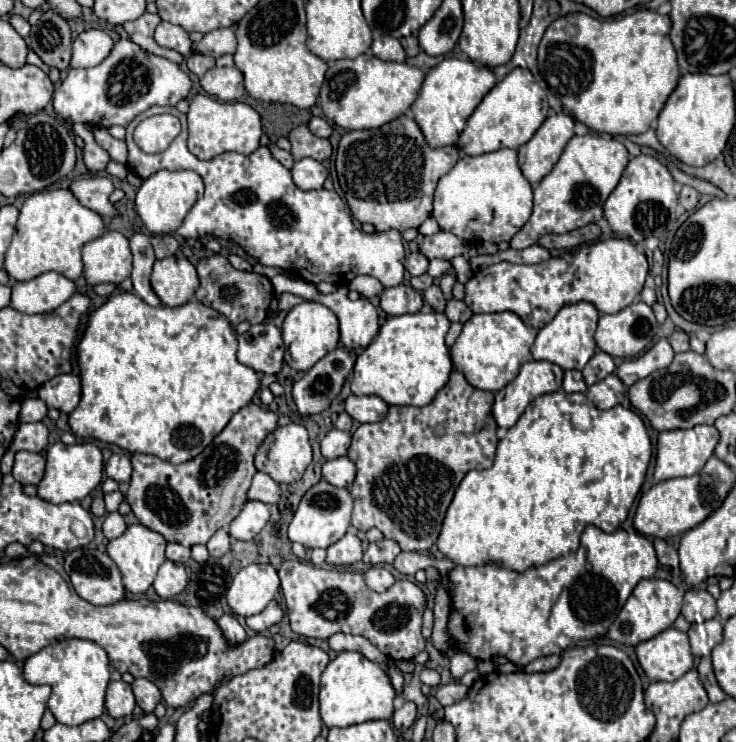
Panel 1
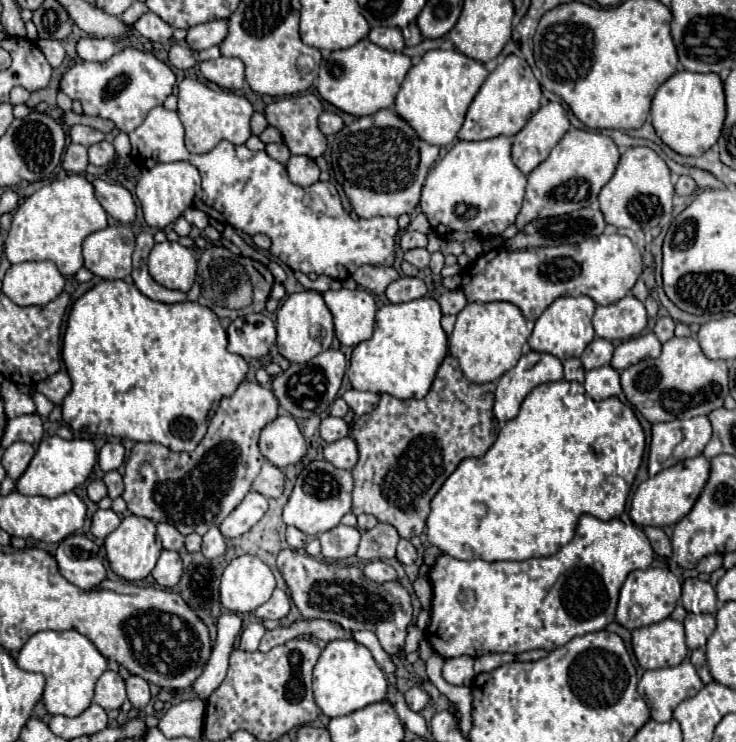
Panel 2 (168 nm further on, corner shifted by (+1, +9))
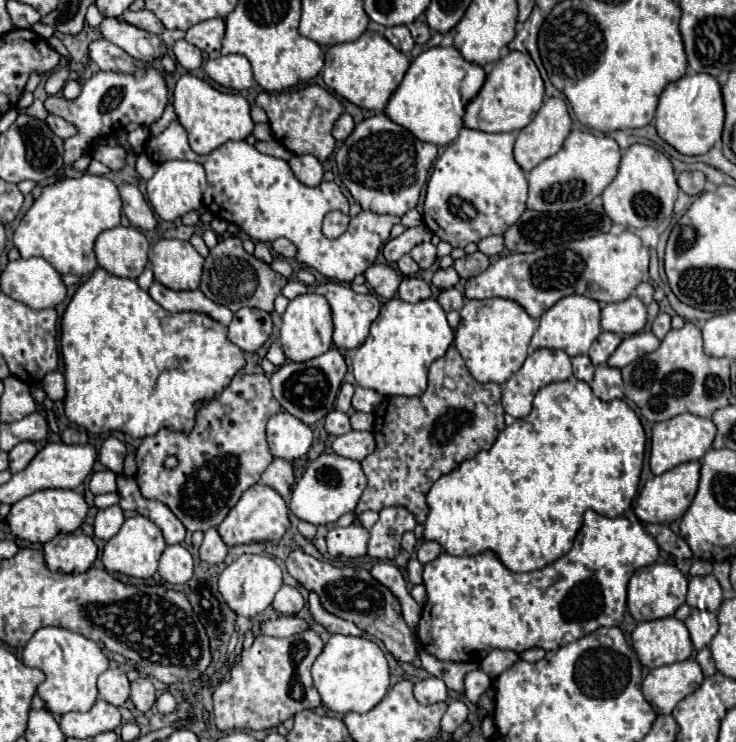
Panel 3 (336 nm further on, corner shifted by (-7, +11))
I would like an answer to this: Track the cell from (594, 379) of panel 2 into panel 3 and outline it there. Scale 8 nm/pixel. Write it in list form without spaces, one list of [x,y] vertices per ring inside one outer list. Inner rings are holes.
[[[598,365],[594,381],[590,383],[594,395],[602,401],[612,401],[612,399],[622,399],[624,397],[624,383],[620,369],[608,367],[608,365]]]

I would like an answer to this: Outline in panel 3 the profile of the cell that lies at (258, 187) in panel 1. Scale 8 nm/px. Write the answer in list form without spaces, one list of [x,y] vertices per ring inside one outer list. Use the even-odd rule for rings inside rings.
[[[172,121],[158,137],[150,137],[144,151],[154,163],[164,163],[170,159],[200,163],[208,177],[206,207],[212,215],[238,225],[254,241],[272,243],[278,237],[290,239],[298,249],[296,259],[320,271],[328,279],[350,283],[358,273],[364,273],[364,269],[374,263],[382,245],[388,241],[392,225],[400,223],[400,217],[376,215],[370,211],[368,215],[360,213],[350,219],[348,229],[338,239],[330,241],[322,233],[324,215],[330,211],[348,213],[348,199],[342,195],[336,183],[322,181],[318,187],[306,187],[294,177],[286,161],[264,155],[246,141],[226,141],[212,153],[198,155],[190,149],[186,129],[178,121]]]

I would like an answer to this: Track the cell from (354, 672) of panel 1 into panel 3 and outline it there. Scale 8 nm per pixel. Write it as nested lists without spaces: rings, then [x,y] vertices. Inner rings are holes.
[[[332,635],[324,645],[324,651],[312,665],[314,687],[318,689],[322,703],[334,713],[366,713],[382,701],[390,685],[388,661],[382,649],[366,637],[346,637]]]

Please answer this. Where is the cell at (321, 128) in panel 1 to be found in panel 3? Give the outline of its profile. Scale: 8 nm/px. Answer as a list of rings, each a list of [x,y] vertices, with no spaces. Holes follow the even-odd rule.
[[[344,113],[336,121],[336,125],[334,125],[334,137],[336,137],[336,141],[344,141],[352,133],[352,129],[354,129],[354,119],[348,113]]]

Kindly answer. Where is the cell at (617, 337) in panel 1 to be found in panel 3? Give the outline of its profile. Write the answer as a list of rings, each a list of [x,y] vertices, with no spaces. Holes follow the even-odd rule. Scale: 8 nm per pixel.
[[[630,295],[626,301],[608,303],[602,307],[602,329],[618,335],[632,335],[646,325],[646,305]]]

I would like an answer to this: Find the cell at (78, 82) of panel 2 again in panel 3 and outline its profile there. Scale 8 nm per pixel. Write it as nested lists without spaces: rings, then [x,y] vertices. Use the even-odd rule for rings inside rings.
[[[154,67],[136,69],[134,75],[120,75],[112,71],[94,73],[84,85],[76,99],[68,101],[63,96],[49,96],[44,102],[46,110],[53,115],[66,119],[76,125],[76,135],[64,141],[64,163],[72,165],[82,155],[88,155],[94,141],[100,137],[110,137],[110,129],[124,129],[128,121],[150,127],[160,119],[164,107],[168,103],[168,87]]]

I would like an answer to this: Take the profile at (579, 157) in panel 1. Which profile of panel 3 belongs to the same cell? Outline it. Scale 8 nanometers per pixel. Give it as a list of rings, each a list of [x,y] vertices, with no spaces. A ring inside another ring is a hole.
[[[572,131],[562,149],[538,163],[528,173],[528,201],[532,211],[572,211],[580,205],[588,205],[598,197],[616,177],[620,165],[620,147],[608,135],[596,135],[590,131]]]

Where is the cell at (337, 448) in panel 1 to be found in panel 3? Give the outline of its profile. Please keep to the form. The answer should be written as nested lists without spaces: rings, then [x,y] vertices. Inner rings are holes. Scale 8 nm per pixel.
[[[334,409],[334,411],[330,411],[330,413],[324,417],[324,429],[326,429],[330,435],[344,435],[344,433],[348,433],[352,427],[350,427],[348,415]]]

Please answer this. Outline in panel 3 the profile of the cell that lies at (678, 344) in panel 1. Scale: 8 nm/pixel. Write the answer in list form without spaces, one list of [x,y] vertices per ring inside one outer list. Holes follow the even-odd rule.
[[[658,313],[658,317],[652,321],[652,333],[658,339],[664,339],[664,335],[670,331],[670,315],[668,313]]]

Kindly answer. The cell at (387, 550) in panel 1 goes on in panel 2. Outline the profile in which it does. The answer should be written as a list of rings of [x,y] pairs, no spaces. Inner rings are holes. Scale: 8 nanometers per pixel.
[[[378,523],[374,529],[370,529],[362,535],[362,541],[358,547],[358,557],[366,559],[366,561],[390,559],[396,555],[398,541],[400,541],[398,531],[392,525]]]

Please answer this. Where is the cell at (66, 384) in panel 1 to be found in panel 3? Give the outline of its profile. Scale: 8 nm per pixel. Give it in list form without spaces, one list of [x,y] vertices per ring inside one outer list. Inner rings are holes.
[[[52,371],[46,373],[42,377],[42,381],[38,383],[40,389],[44,389],[46,397],[50,397],[52,401],[62,401],[66,397],[66,389],[64,389],[64,375],[60,371]]]

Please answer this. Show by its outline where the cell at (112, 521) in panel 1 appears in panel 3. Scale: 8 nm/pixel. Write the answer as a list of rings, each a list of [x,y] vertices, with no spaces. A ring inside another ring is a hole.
[[[120,505],[102,509],[102,511],[98,511],[96,521],[94,521],[94,537],[108,541],[110,537],[114,537],[118,533],[122,523],[124,523],[124,515],[122,515]]]

